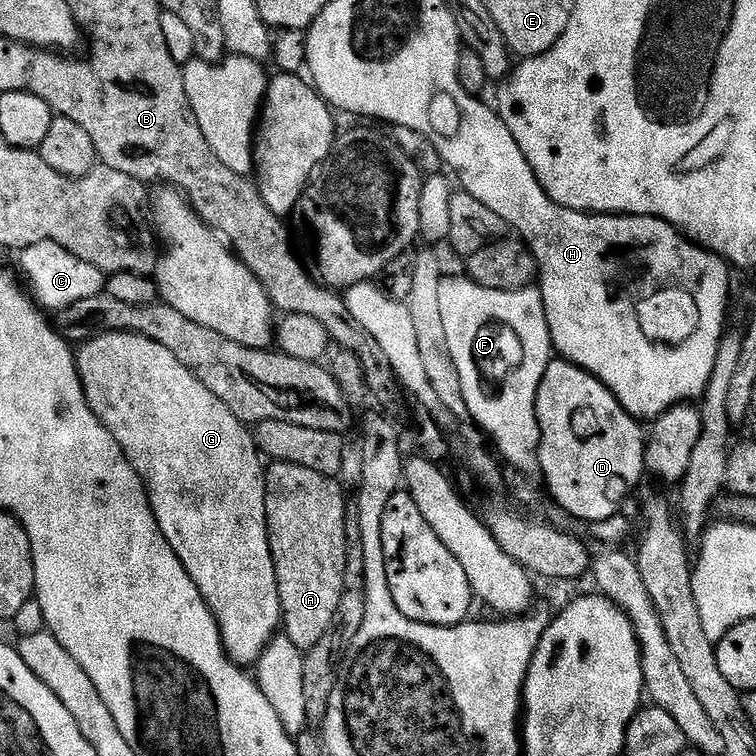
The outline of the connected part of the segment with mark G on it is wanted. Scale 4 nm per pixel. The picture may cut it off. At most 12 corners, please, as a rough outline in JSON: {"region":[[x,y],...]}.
{"region":[[83,341],[90,410],[255,665],[282,624],[256,437],[178,358]]}

